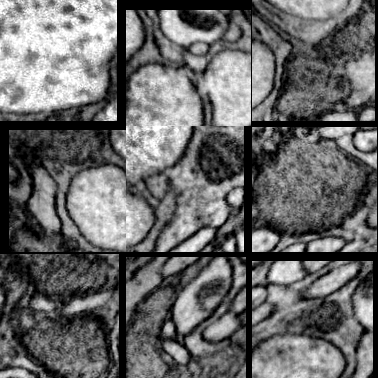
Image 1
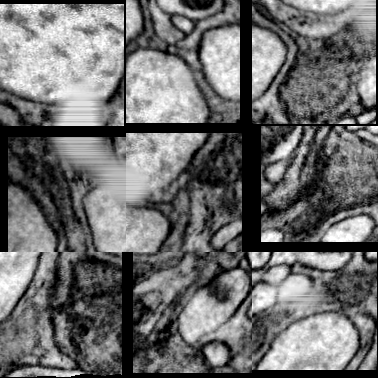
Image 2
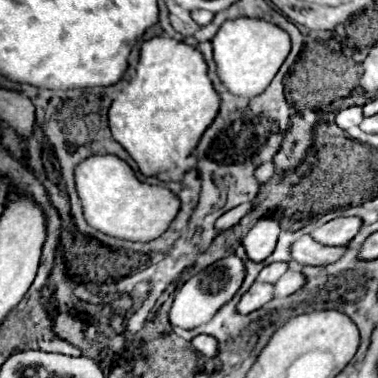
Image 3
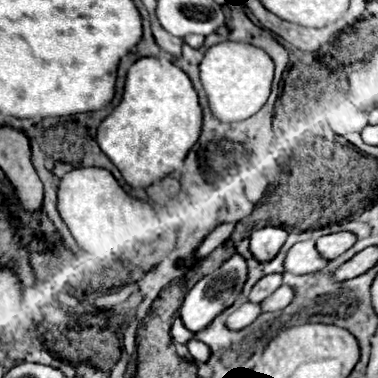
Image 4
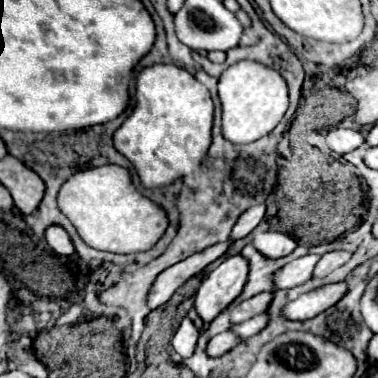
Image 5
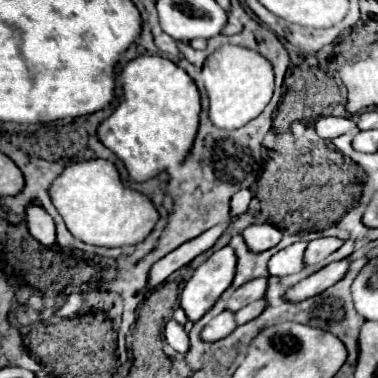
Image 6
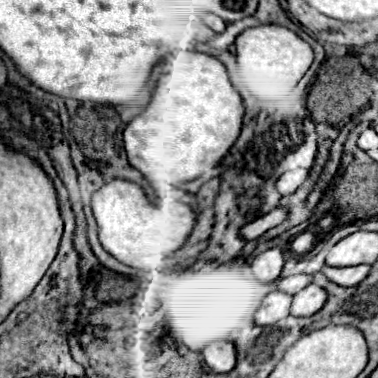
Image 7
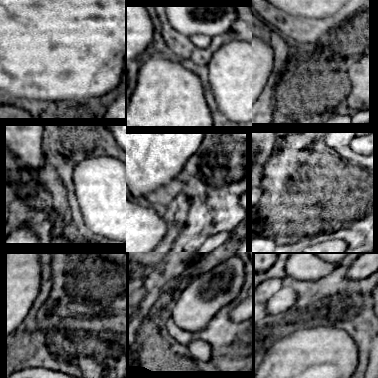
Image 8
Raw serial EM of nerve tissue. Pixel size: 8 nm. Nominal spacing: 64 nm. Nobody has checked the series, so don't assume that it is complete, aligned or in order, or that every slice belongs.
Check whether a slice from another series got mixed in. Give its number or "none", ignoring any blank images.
none

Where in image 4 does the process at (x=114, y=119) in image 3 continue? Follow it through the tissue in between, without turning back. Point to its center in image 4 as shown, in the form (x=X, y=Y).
(x=147, y=136)

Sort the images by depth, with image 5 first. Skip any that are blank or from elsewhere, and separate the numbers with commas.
5, 6, 1, 4, 8, 3, 2, 7

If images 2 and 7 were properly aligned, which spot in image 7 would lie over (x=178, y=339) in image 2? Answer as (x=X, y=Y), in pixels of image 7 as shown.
(x=176, y=342)

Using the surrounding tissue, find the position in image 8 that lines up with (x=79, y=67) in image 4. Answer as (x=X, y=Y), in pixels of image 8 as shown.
(x=84, y=56)

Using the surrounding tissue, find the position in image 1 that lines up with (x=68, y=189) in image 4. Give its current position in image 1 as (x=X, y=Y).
(x=83, y=190)

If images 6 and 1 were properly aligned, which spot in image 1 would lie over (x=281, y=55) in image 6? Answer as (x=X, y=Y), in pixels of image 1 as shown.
(x=278, y=49)

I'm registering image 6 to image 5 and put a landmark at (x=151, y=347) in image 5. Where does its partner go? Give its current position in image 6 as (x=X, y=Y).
(x=139, y=339)

